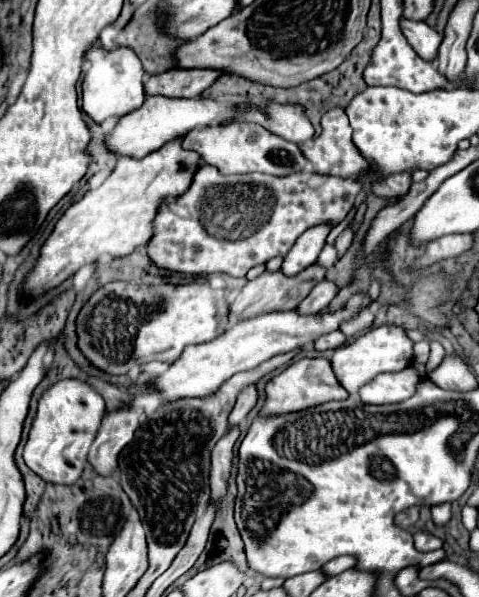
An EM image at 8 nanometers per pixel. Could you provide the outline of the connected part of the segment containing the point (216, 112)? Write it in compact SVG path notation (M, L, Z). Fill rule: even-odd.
M145 95L143 107L139 111L131 111L125 117L121 117L119 125L107 135L107 147L115 151L117 155L131 155L131 157L145 157L147 153L153 153L161 149L165 143L187 135L195 127L211 127L219 125L225 119L235 117L237 105L227 103L215 103L213 99L171 99L161 95Z

